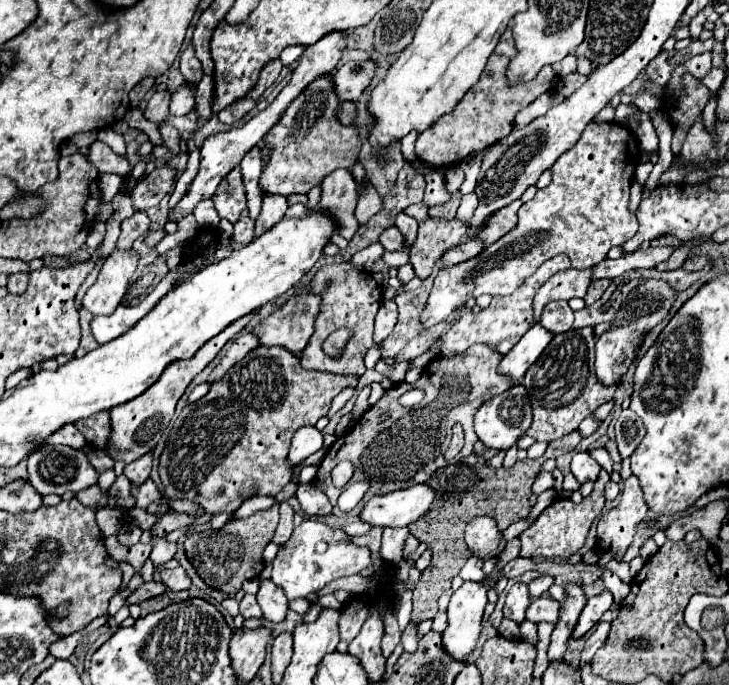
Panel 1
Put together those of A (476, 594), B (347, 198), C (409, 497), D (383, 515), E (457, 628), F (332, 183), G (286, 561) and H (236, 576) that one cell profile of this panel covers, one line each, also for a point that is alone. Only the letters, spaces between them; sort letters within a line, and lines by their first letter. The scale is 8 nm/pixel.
A E
B F
C D
G
H

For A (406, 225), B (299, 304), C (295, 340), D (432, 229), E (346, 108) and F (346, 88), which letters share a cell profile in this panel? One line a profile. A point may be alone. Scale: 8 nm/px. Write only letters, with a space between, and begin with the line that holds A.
A
B C
D
E
F

